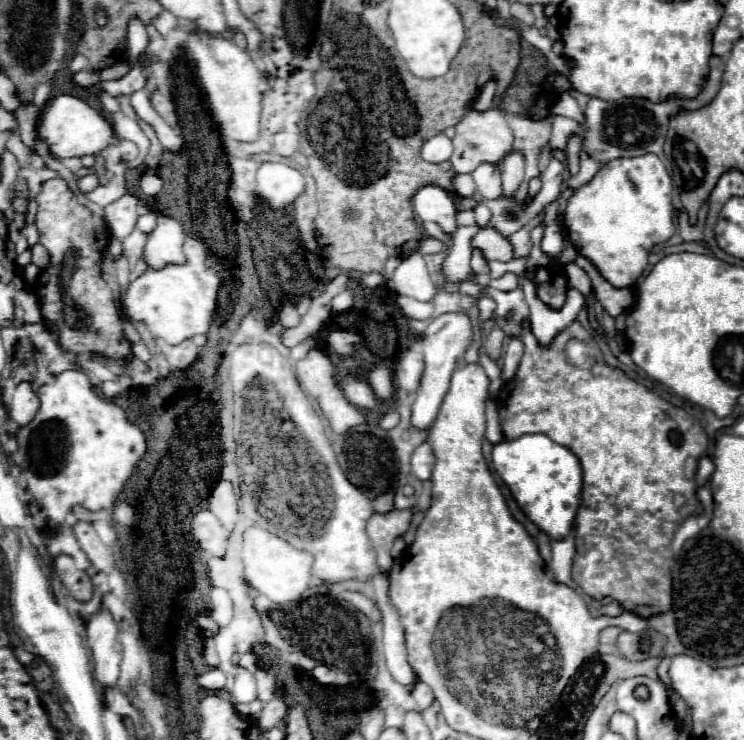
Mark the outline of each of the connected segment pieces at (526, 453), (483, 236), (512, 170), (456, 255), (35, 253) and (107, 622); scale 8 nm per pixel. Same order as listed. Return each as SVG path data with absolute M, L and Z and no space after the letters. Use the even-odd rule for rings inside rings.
M524 434L516 440L502 440L492 450L492 464L498 476L504 480L504 484L510 488L512 498L520 506L520 510L550 538L566 538L572 530L576 510L580 506L580 494L582 494L582 466L568 448L552 442L546 434Z
M492 228L480 230L476 234L476 238L472 240L472 248L480 250L486 260L498 260L498 262L510 262L512 260L510 242Z
M512 152L502 158L498 168L502 172L502 188L504 188L502 194L506 198L512 198L514 192L518 190L520 182L524 180L524 158L522 158L522 154Z
M458 228L456 238L452 240L452 248L448 250L444 262L442 262L442 274L444 274L444 290L446 292L458 292L462 282L470 276L470 260L472 260L472 248L470 240L474 236L474 228Z
M36 244L36 246L32 248L32 262L34 262L38 268L48 266L48 262L50 262L50 258L48 258L48 250L44 250L44 246Z
M100 608L86 622L86 642L92 650L96 680L102 684L102 688L114 686L122 660L122 644L118 624L106 608Z

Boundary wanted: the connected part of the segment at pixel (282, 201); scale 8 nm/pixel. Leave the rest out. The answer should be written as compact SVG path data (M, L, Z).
M262 164L256 180L260 186L260 198L264 198L268 208L276 212L284 212L306 190L304 176L286 164Z

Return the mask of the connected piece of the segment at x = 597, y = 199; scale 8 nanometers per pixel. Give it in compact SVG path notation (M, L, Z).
M656 154L612 160L568 200L564 223L561 215L556 222L566 228L578 254L588 258L612 286L630 288L646 268L650 250L670 240L676 230L672 180Z

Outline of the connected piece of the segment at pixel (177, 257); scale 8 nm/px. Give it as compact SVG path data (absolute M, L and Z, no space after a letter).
M158 214L158 224L152 234L148 234L148 244L144 246L148 266L162 268L164 264L182 264L186 260L182 254L184 238L186 234L178 220Z

